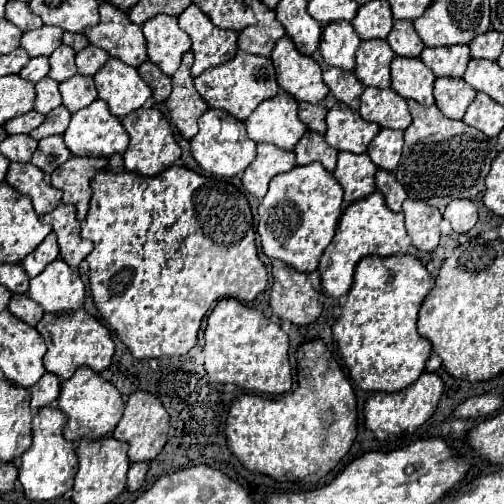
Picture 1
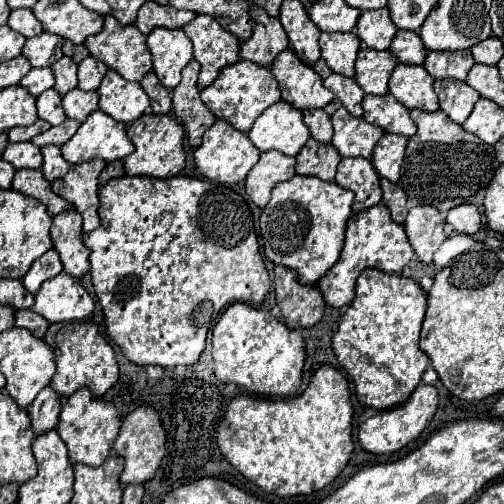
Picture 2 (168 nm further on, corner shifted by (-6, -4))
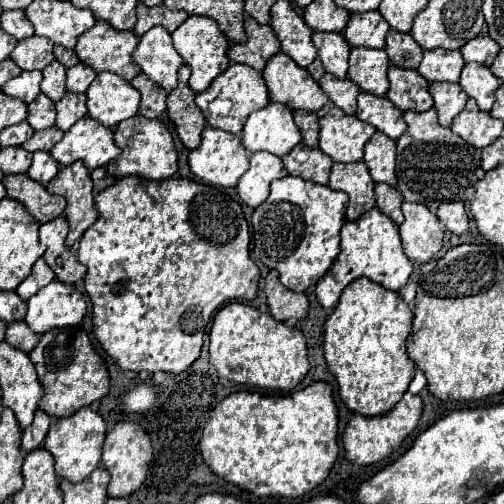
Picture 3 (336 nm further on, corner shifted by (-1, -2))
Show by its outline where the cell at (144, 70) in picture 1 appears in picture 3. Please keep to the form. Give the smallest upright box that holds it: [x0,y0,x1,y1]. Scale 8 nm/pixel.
[131,74,167,118]

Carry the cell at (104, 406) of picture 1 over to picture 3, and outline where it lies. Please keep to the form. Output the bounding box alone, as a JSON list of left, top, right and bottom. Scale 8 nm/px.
[43,406,105,482]

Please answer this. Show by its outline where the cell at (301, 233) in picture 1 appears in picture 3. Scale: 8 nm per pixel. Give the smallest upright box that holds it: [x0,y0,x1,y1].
[253,176,347,292]

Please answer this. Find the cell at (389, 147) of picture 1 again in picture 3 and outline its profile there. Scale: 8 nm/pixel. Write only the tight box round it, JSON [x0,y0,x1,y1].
[365,132,397,186]

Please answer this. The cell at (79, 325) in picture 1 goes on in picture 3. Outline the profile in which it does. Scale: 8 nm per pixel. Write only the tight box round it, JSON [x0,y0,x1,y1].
[29,328,109,416]

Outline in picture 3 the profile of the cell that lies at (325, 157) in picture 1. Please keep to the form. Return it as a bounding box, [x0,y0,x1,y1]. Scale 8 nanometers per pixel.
[283,142,333,184]

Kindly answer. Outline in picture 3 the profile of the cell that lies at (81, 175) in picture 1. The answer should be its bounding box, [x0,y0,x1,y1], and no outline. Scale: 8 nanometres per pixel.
[47,162,99,246]

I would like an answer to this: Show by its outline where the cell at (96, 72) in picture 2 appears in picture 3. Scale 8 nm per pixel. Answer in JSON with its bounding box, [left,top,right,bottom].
[67,62,95,92]

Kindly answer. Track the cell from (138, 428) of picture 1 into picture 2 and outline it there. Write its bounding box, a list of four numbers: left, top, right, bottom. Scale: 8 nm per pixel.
[112,406,166,488]

